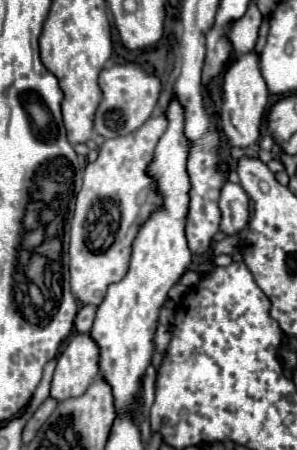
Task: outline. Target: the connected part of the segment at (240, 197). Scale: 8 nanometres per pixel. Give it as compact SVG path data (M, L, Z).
M227 181L219 199L221 209L221 231L227 235L235 235L249 225L249 197L239 183Z

